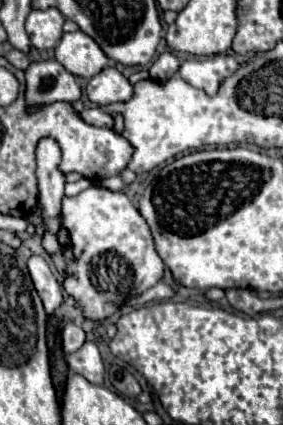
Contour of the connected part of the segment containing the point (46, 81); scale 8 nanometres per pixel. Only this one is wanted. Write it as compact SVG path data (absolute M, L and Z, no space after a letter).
M57 60L31 62L31 66L25 70L25 78L29 110L57 100L73 102L81 98L81 88L75 76L69 74Z

